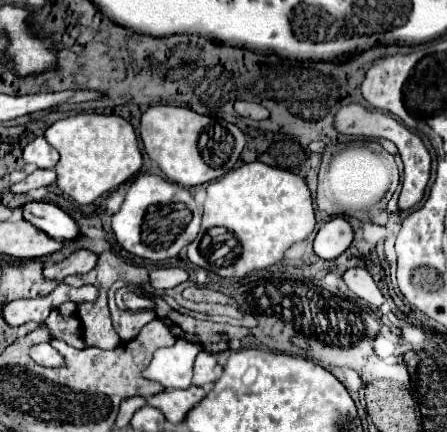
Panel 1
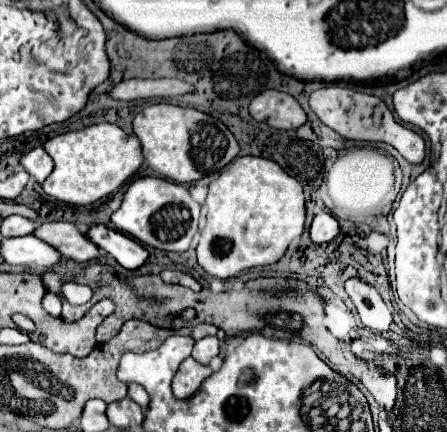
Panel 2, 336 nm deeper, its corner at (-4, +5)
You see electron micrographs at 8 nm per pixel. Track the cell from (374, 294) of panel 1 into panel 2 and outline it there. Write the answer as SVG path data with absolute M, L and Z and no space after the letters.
M354 277L354 279L348 279L344 287L346 287L348 297L356 305L360 321L364 323L364 327L368 327L376 333L386 331L390 327L392 315L390 315L386 303L382 301L380 293L372 285Z

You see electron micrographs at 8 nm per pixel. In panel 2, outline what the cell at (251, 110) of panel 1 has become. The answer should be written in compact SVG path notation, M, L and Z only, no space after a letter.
M274 89L264 91L252 99L250 115L260 123L284 131L298 129L306 123L306 113L300 103L292 95Z

